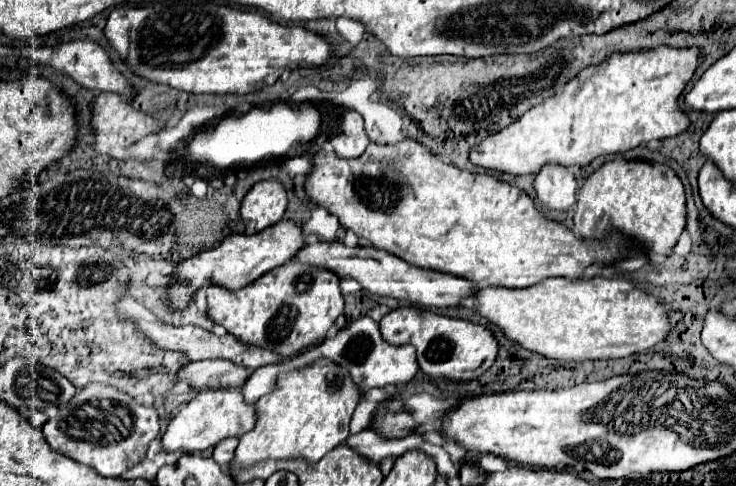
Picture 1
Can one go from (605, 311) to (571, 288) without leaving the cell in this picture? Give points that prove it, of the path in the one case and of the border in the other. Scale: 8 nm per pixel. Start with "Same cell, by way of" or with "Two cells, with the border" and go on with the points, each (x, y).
Same cell, by way of (589, 305)

